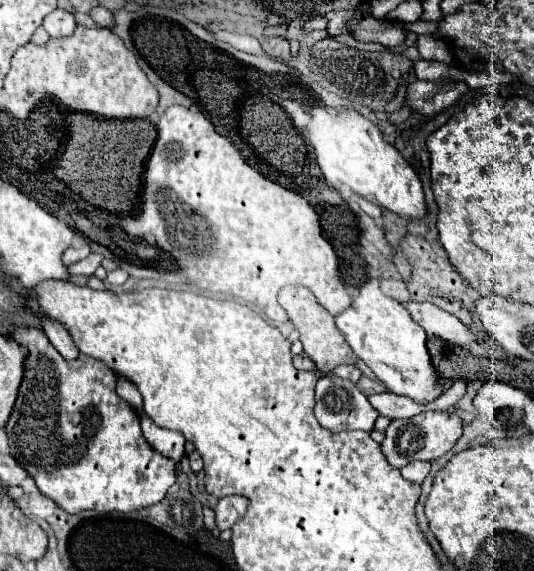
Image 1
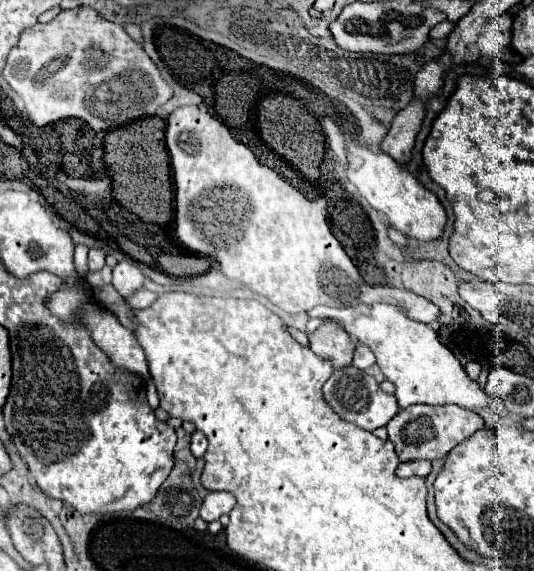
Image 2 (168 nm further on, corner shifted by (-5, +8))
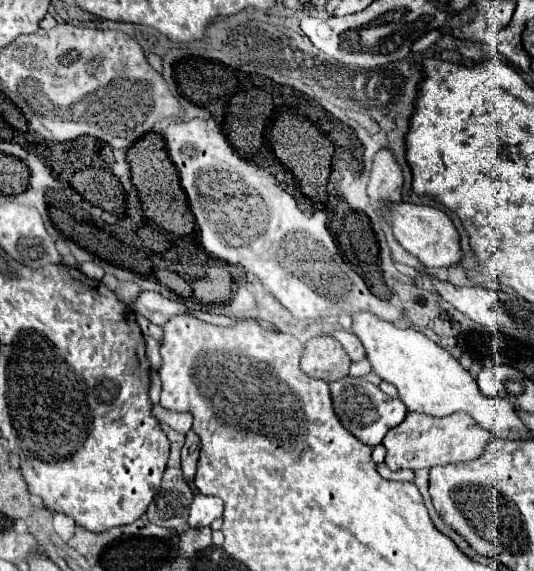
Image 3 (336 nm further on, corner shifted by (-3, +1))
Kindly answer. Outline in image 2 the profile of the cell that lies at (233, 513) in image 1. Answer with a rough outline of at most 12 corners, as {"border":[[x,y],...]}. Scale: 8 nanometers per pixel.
{"border":[[208,493],[200,507],[204,521],[216,521],[230,513],[234,495]]}

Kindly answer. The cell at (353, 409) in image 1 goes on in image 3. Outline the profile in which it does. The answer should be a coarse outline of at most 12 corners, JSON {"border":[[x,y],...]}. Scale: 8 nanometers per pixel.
{"border":[[330,382],[334,412],[368,446],[400,424],[406,406],[378,386]]}

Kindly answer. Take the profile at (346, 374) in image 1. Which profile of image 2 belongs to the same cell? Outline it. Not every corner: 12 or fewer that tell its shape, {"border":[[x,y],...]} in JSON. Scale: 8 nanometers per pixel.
{"border":[[356,343],[352,365],[368,369],[376,363],[366,345]]}

